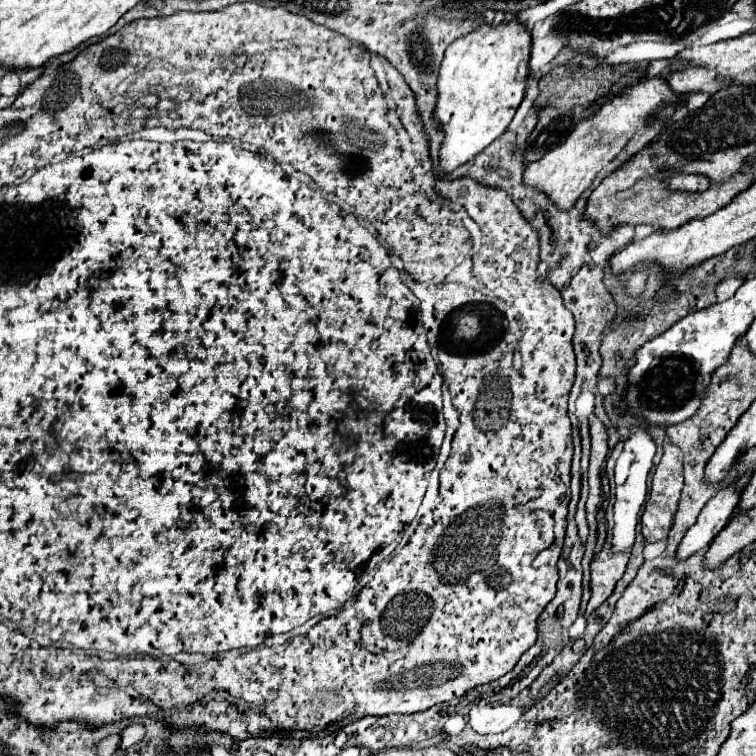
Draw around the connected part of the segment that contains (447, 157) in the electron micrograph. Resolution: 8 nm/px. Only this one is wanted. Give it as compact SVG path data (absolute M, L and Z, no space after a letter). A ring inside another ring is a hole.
M508 22L504 26L482 24L472 34L458 38L446 48L444 60L438 74L438 102L434 108L434 118L440 122L444 140L440 144L440 168L444 174L454 172L458 166L470 162L480 154L490 142L494 142L510 124L516 114L524 90L528 84L528 60L530 60L530 32L524 24Z

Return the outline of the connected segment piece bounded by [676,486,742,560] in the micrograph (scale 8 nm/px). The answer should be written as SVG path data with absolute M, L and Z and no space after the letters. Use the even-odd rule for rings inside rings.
M728 486L720 492L716 492L712 500L708 500L708 504L702 508L696 524L684 532L684 538L676 548L676 560L686 560L692 554L696 554L698 550L710 546L714 536L728 524L734 508L738 504L740 492L742 490L738 490L736 486Z

